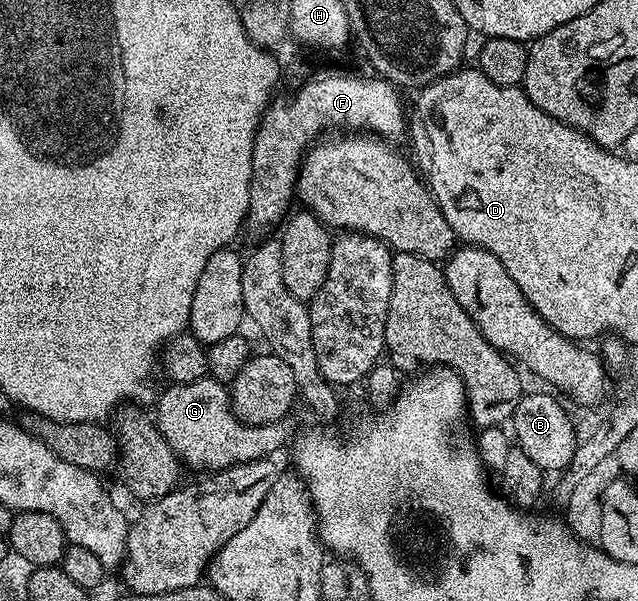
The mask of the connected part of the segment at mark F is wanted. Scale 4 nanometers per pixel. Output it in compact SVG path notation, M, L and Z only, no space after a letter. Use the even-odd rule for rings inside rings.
M328 72L325 76L313 75L296 89L297 92L289 100L273 99L260 118L260 129L256 132L252 151L249 225L257 224L264 228L267 224L279 225L285 219L286 213L293 207L292 200L294 204L296 179L300 177L304 153L312 147L317 137L327 133L324 132L327 128L363 130L381 138L393 138L404 132L401 93L383 78L372 74L351 76L348 72Z

